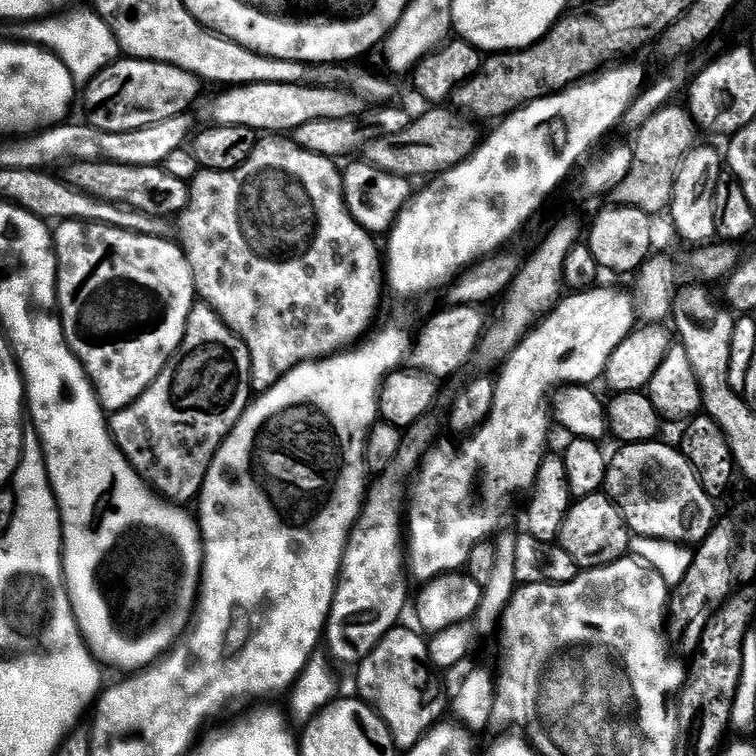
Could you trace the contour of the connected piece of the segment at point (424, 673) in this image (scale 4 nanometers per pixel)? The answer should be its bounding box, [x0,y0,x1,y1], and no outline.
[355,626,446,749]

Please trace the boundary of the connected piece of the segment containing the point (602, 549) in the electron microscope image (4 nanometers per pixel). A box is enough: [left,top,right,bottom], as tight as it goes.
[558,491,630,569]

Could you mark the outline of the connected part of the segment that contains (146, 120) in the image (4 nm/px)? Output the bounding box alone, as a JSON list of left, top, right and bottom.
[86,58,202,132]

